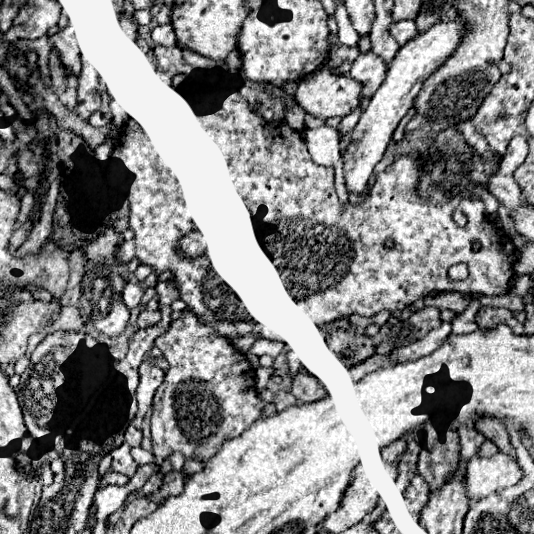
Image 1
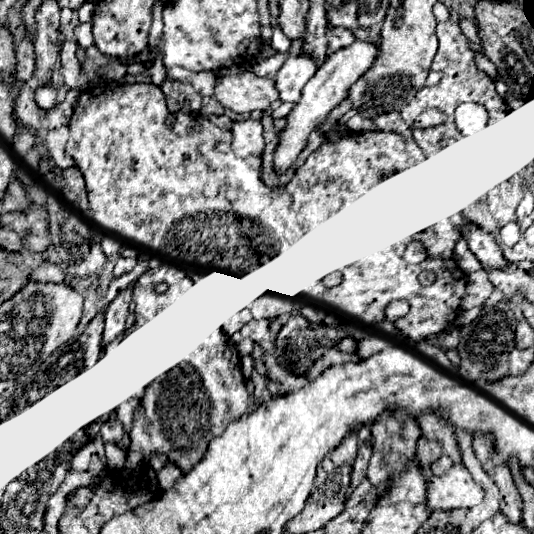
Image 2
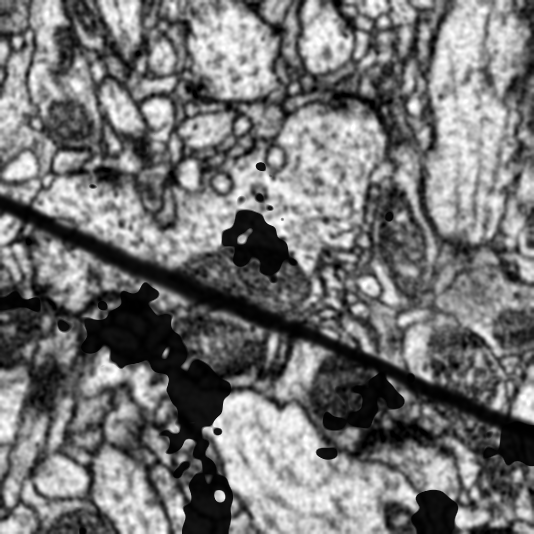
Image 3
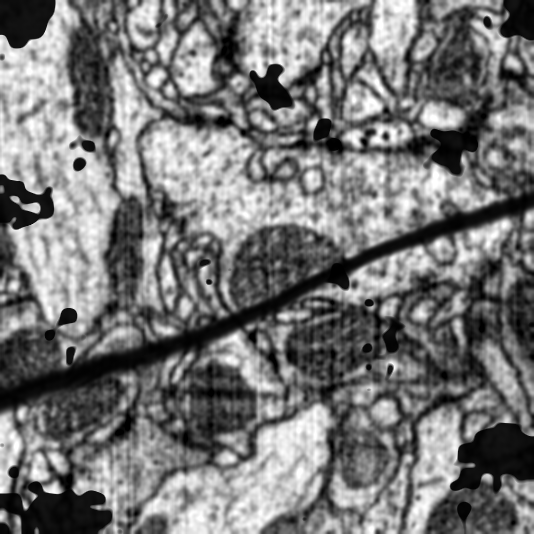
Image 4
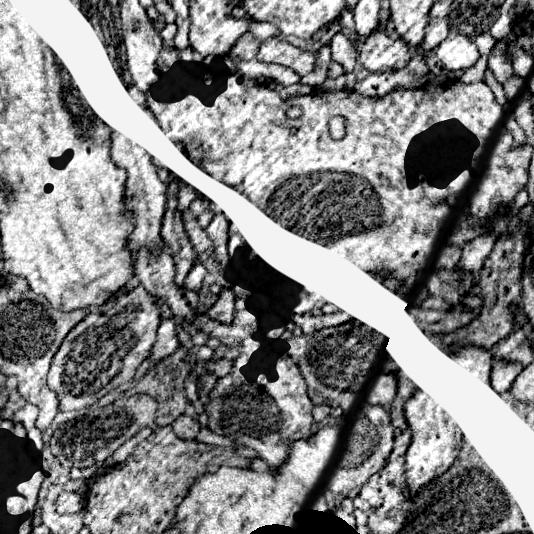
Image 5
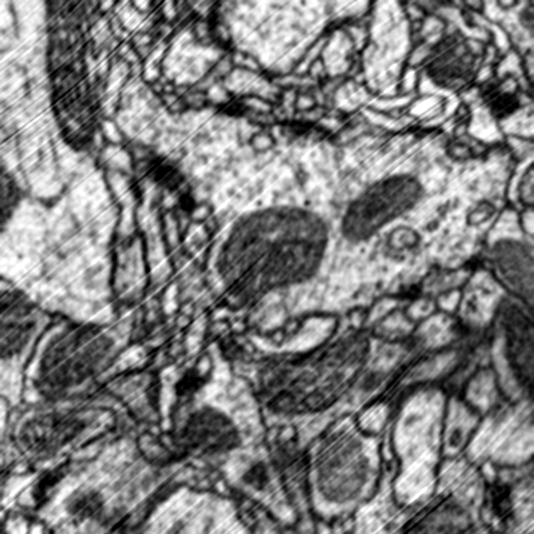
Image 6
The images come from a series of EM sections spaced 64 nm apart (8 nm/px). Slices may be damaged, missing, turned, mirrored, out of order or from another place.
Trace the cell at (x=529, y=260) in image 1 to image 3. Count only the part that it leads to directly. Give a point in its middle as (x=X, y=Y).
(x=19, y=249)

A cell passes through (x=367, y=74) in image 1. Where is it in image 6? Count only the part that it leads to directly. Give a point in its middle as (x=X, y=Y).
(x=350, y=95)

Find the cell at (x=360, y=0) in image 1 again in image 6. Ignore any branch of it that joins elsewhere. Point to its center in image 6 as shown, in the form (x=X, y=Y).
(x=337, y=57)

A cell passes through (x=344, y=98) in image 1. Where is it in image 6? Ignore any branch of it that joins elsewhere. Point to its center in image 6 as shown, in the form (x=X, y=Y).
(x=243, y=82)

